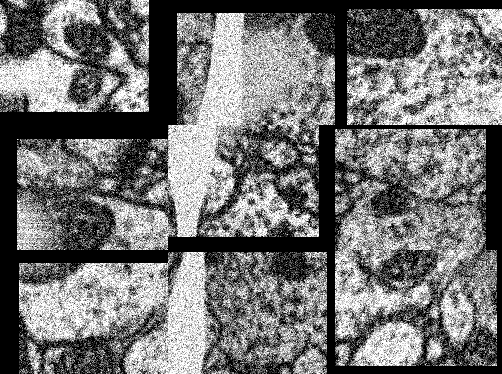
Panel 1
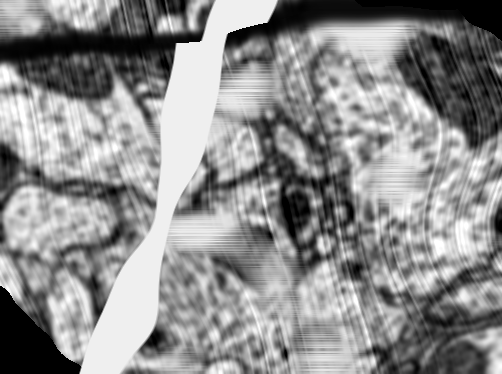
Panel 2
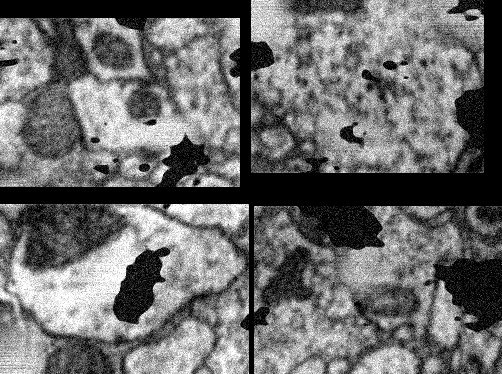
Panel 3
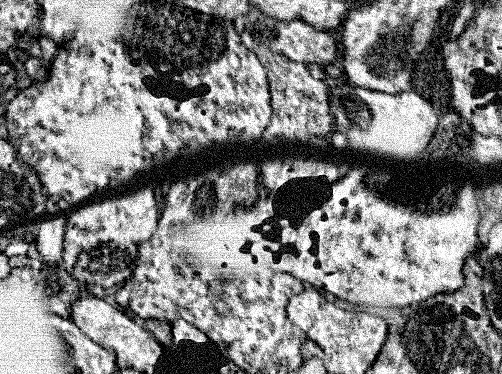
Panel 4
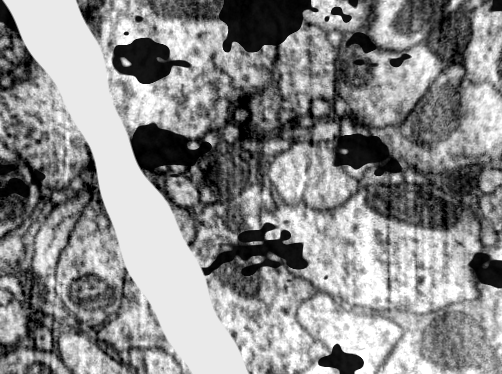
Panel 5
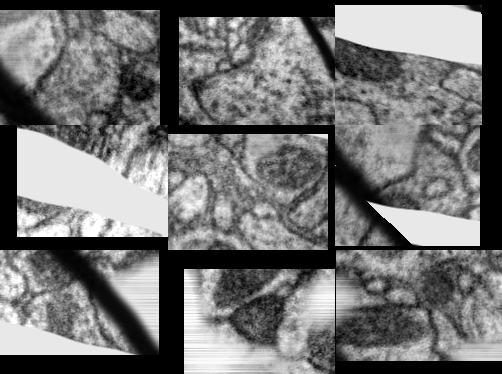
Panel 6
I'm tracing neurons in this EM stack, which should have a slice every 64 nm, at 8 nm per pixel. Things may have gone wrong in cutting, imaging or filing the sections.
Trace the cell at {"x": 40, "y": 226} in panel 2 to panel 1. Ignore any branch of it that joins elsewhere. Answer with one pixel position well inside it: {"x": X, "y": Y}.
{"x": 153, "y": 365}

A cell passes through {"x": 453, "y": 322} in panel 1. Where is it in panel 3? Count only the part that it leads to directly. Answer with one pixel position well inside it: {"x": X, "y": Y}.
{"x": 443, "y": 330}

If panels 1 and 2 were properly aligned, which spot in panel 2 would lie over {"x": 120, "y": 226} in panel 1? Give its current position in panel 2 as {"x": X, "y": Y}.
{"x": 106, "y": 97}

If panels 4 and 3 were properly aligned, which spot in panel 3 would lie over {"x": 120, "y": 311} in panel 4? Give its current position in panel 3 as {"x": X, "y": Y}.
{"x": 374, "y": 355}

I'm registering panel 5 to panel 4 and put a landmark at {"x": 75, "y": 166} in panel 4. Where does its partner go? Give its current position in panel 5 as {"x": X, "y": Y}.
{"x": 59, "y": 154}

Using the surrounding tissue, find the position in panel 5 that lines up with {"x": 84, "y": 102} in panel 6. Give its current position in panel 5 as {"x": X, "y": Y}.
{"x": 304, "y": 90}

